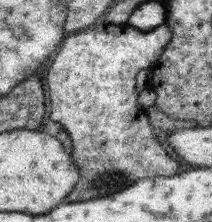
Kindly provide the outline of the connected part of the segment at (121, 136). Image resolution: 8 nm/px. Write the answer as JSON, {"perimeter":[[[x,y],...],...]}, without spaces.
{"perimeter":[[[98,24],[88,31],[66,36],[60,49],[46,71],[46,89],[48,89],[49,120],[57,123],[70,138],[71,159],[79,170],[79,181],[64,202],[96,199],[110,193],[122,191],[132,181],[142,178],[164,177],[176,174],[178,163],[170,157],[162,146],[158,145],[150,133],[147,115],[136,105],[134,77],[142,69],[155,65],[163,47],[171,41],[171,28],[165,24],[150,31],[138,31],[134,27],[123,25]]]}

